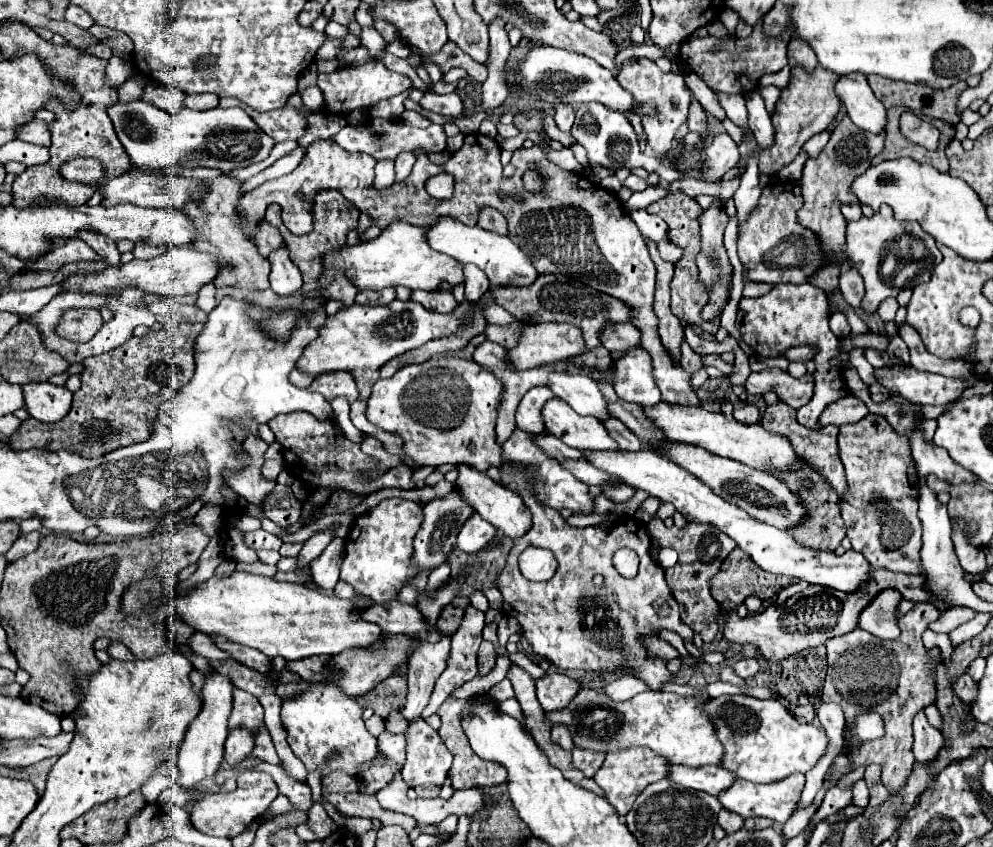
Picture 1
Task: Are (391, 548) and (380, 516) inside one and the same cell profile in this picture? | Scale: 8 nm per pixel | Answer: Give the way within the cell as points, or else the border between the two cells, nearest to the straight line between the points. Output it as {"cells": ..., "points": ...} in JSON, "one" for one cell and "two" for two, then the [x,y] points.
{"cells":"one","points":[[390,548],[391,538]]}

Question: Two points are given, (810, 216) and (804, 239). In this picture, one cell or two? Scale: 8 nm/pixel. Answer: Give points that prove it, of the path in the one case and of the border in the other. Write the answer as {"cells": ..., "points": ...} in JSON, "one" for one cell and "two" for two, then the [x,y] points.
{"cells":"two","points":[[799,182],[803,206],[798,210],[797,221],[816,235],[816,238],[820,241],[825,260],[825,264],[808,282]]}

